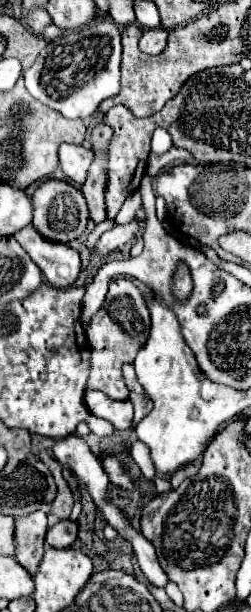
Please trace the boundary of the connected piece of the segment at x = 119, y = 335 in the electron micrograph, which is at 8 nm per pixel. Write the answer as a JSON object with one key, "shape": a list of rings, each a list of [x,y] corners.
{"shape":[[[124,277],[114,279],[110,283],[110,291],[106,295],[102,309],[96,313],[90,329],[86,331],[92,349],[90,351],[92,369],[90,369],[88,389],[104,391],[112,399],[120,399],[120,401],[128,399],[128,389],[124,387],[124,379],[122,379],[122,365],[134,361],[136,353],[142,349],[142,345],[148,339],[148,331],[150,331],[150,313],[138,287]]]}

